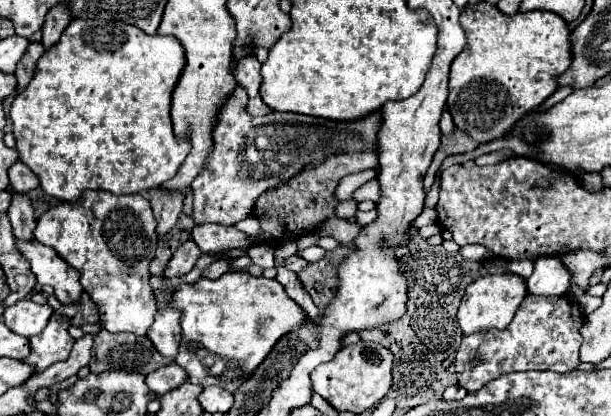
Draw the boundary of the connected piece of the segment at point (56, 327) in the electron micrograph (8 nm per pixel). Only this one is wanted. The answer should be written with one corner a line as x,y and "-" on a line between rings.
53,313
49,319
49,325
35,337
29,339
31,353
25,359
29,365
35,367
35,371
45,371
57,361
65,361
71,353
71,347
75,339
69,335
69,319
63,315

